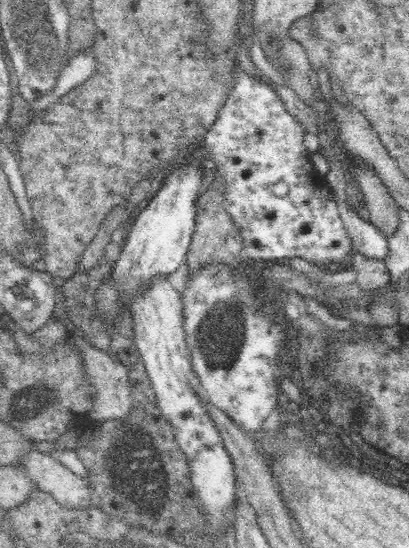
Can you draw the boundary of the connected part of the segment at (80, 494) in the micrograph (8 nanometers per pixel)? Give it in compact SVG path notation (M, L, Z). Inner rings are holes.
M32 449L21 457L19 466L41 491L49 492L62 508L76 510L91 505L91 492L82 477L48 453Z

